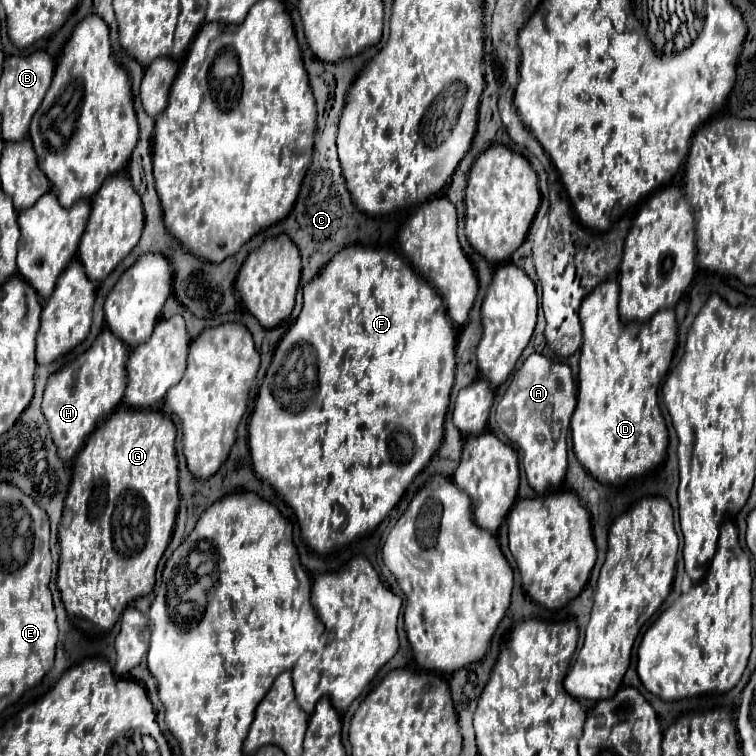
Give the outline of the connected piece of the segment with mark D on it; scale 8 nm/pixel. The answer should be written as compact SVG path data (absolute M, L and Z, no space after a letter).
M608 280L590 292L582 302L580 322L584 330L584 342L580 348L578 404L572 416L572 440L576 458L600 484L612 486L624 486L628 480L656 470L656 466L666 460L668 430L658 406L658 388L668 374L678 342L676 314L672 308L660 310L646 324L622 324L618 316L618 294L618 284Z

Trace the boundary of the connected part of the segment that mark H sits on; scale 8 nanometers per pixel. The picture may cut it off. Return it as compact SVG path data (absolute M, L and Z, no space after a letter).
M104 328L88 352L80 354L48 380L42 414L46 416L52 440L58 448L58 458L62 458L62 462L72 462L96 426L120 406L126 386L126 358L128 348L124 342Z

